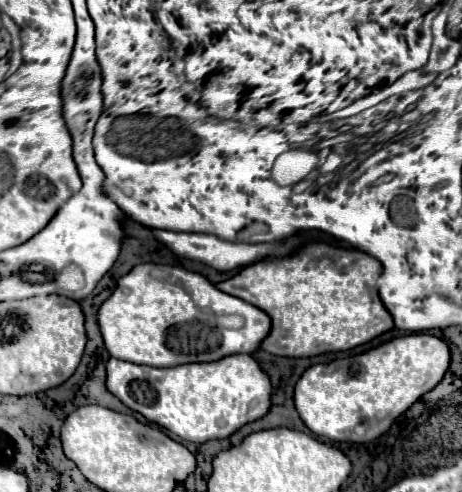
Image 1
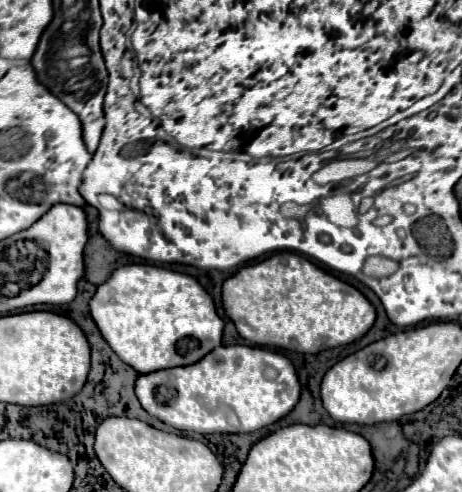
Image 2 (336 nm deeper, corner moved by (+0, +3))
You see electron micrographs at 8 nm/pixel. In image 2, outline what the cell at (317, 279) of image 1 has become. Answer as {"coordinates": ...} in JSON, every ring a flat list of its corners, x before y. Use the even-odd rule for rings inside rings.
{"coordinates":[[293,252,273,254,227,278,223,282,223,306,247,342,301,354,351,344,365,336,375,322,373,304,355,286]]}

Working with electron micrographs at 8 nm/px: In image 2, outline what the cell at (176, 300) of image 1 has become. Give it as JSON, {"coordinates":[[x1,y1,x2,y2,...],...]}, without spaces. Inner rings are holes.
{"coordinates":[[151,264,117,268,89,302,91,316,111,350,139,374,189,366,221,344,223,320,195,278]]}

